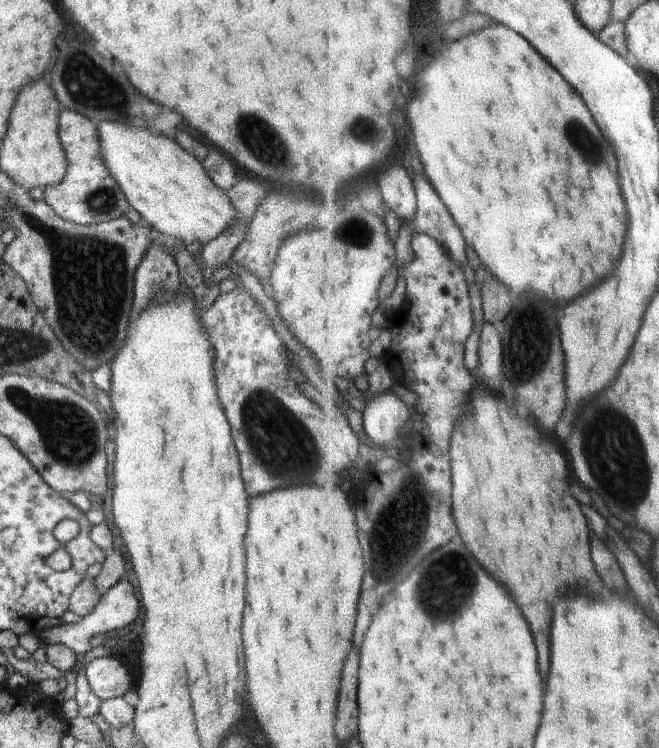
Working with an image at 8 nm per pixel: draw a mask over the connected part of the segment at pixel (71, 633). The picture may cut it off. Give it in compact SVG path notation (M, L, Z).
M126 578L118 581L112 588L109 588L100 598L98 605L82 618L80 622L63 623L62 625L49 630L42 631L40 640L43 644L60 643L71 648L76 655L84 656L91 649L92 638L98 634L112 632L112 630L120 631L126 626L132 626L136 620L140 618L140 598L134 592L134 588L128 584Z

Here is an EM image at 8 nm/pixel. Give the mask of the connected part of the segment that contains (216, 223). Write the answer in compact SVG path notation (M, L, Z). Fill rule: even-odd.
M97 121L96 127L108 172L152 232L172 236L191 247L193 243L204 246L238 220L238 212L225 192L210 180L203 164L175 140L155 130L130 128L129 124Z

